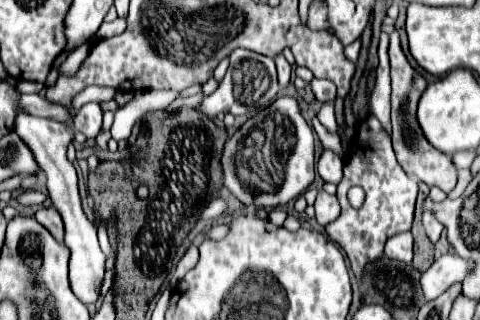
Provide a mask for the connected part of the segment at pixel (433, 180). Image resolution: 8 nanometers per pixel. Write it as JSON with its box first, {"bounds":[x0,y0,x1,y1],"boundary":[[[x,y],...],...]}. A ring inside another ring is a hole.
{"bounds":[389,32,457,192],"boundary":[[[397,32],[389,34],[389,62],[391,62],[391,80],[393,80],[393,108],[391,108],[393,134],[391,134],[391,138],[393,138],[393,150],[395,150],[397,162],[409,176],[415,176],[417,180],[425,182],[427,186],[439,186],[443,192],[449,192],[457,182],[457,170],[449,156],[435,150],[425,140],[425,136],[417,124],[415,110],[417,110],[417,102],[419,102],[423,90],[427,88],[427,80],[417,70],[413,70],[411,64],[407,62],[407,58],[399,46]]]}

